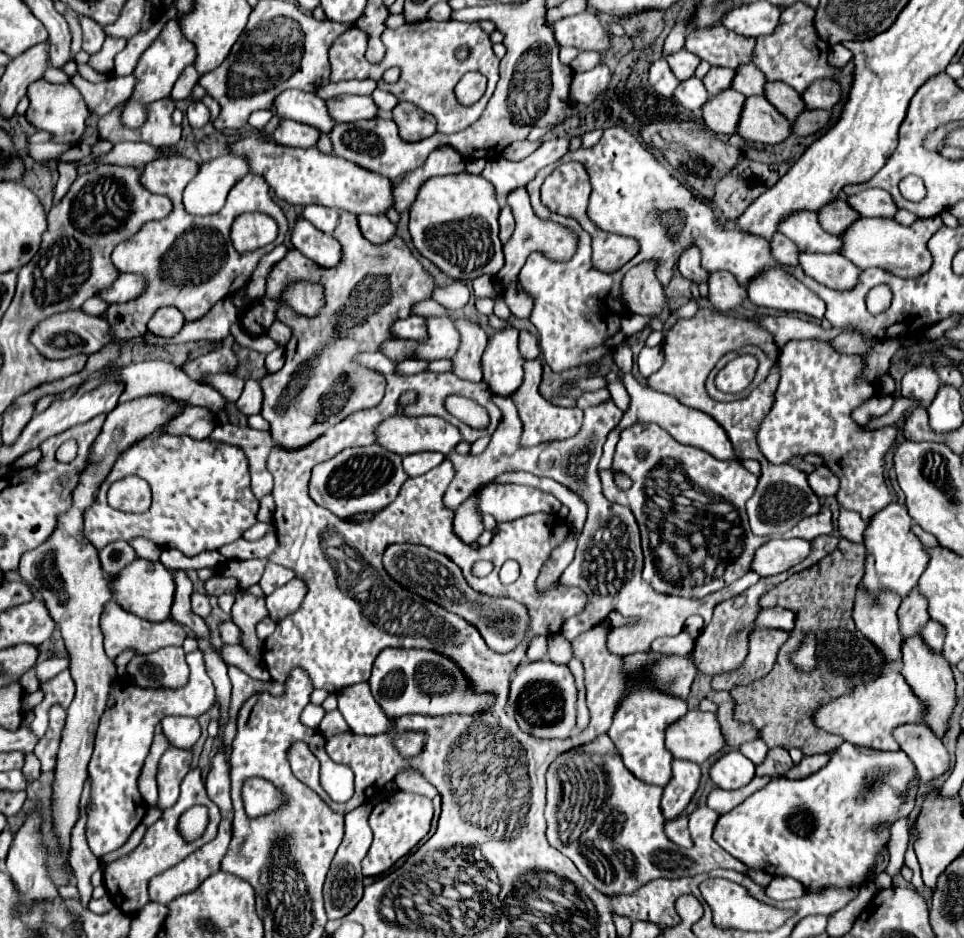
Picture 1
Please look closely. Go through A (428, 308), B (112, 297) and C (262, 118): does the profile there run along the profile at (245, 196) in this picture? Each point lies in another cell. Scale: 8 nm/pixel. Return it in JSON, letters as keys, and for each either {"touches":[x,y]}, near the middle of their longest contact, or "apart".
{"A":"apart","B":{"touches":[136,296]},"C":"apart"}

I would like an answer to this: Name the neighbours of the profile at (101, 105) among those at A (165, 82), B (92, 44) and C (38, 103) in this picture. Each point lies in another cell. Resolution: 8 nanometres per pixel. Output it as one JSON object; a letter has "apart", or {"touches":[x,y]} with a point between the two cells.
{"A":{"touches":[132,90]},"B":"apart","C":{"touches":[86,107]}}

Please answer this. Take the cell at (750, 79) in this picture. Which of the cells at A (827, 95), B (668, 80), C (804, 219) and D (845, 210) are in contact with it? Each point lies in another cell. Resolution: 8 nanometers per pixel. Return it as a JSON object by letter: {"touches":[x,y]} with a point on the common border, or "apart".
{"A":"apart","B":"apart","C":"apart","D":"apart"}

